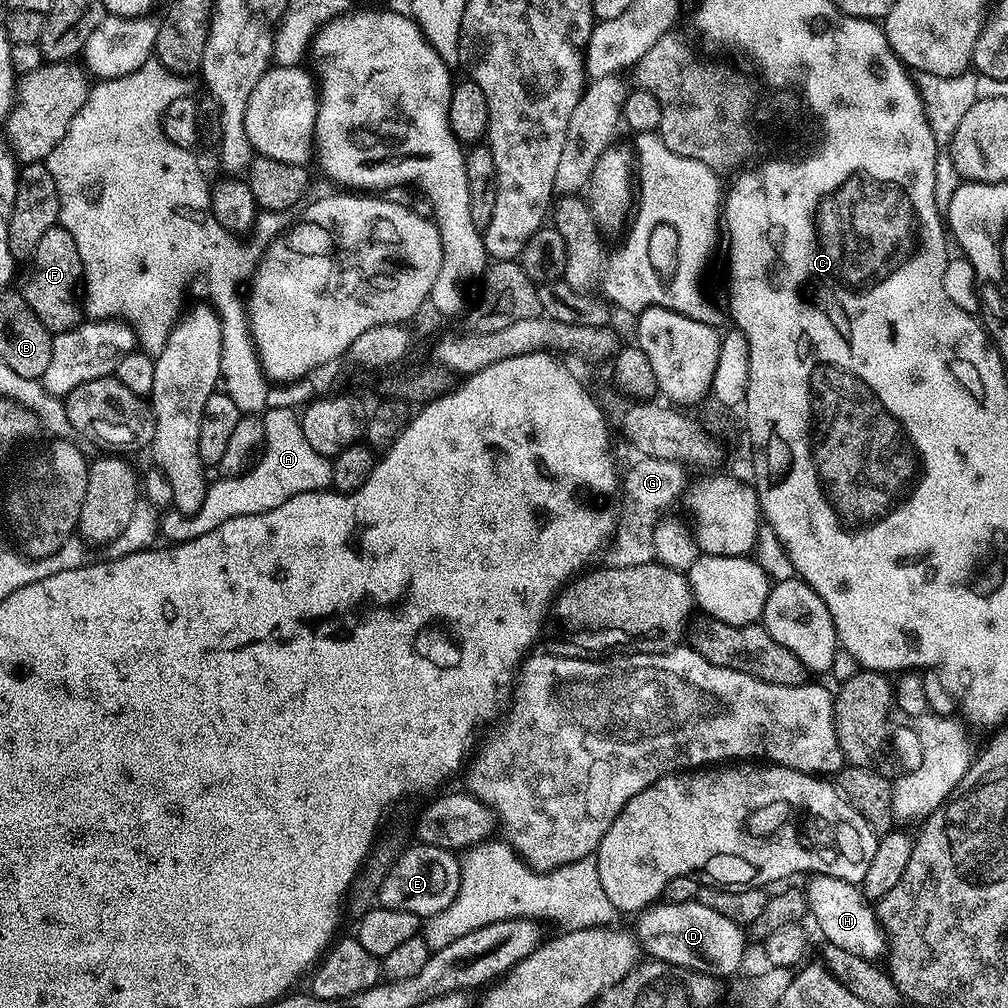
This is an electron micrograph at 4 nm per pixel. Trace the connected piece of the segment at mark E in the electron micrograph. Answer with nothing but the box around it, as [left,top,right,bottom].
[378,842,460,918]

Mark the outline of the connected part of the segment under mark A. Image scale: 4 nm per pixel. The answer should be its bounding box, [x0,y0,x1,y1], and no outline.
[160,407,332,544]

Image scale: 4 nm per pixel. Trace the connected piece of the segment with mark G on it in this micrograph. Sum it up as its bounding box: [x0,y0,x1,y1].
[613,457,688,568]

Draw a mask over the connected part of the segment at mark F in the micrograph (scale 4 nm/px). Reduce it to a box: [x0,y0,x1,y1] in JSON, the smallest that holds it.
[18,226,84,334]

